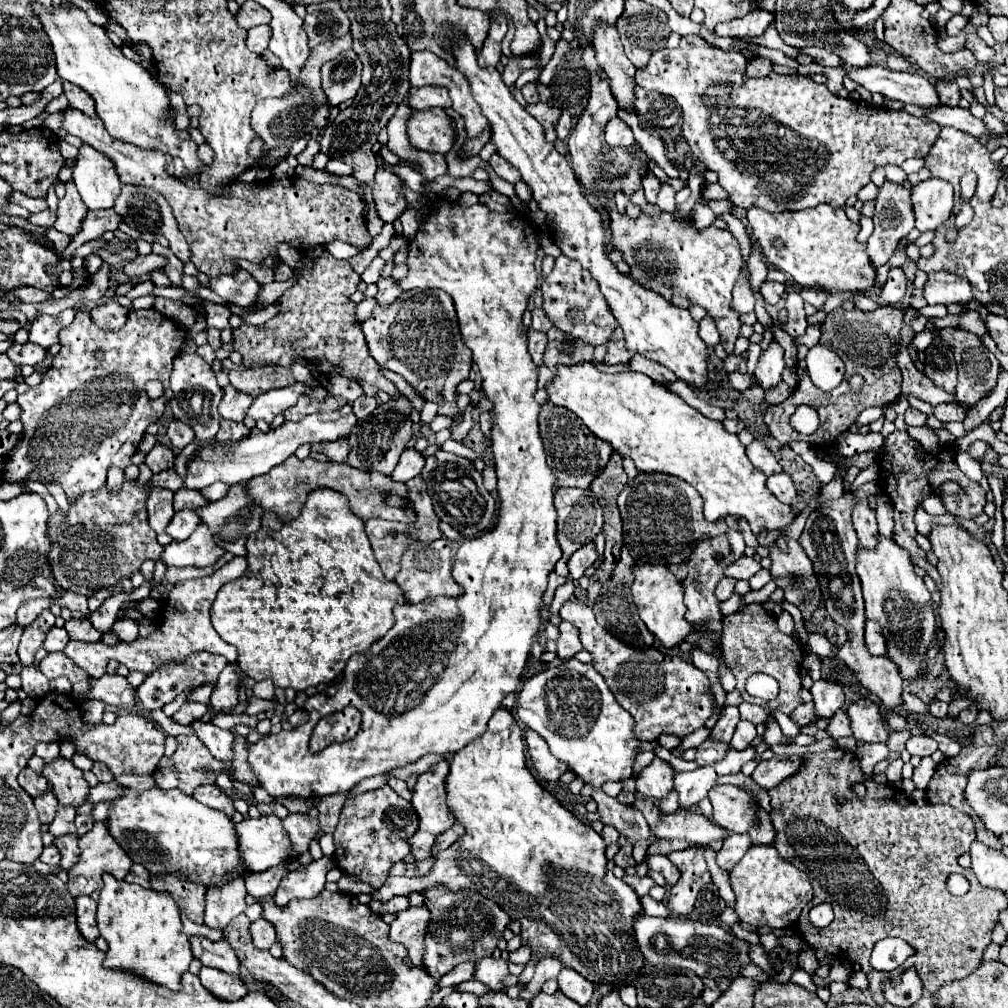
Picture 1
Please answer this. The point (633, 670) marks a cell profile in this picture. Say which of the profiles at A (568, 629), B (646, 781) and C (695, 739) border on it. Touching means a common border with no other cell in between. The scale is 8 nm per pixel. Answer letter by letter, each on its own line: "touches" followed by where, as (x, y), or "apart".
A: touches (577, 629)
B: apart
C: touches (693, 731)

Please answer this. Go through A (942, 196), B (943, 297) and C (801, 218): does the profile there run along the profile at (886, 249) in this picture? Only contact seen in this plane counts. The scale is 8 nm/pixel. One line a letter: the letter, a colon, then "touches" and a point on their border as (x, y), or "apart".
A: touches (913, 209)
B: apart
C: touches (869, 258)

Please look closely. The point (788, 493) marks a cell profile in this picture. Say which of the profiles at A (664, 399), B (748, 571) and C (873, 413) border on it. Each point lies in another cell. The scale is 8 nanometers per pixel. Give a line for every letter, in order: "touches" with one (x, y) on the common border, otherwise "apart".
A: touches (775, 496)
B: apart
C: apart

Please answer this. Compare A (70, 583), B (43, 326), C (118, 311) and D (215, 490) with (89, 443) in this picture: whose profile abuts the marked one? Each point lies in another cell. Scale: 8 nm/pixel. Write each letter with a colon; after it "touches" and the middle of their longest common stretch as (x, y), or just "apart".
A: touches (85, 492)
B: touches (66, 325)
C: touches (106, 329)
D: apart

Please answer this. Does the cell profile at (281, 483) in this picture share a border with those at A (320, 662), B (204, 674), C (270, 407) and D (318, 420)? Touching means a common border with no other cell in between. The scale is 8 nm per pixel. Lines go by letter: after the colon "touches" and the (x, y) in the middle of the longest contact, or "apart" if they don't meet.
A: touches (335, 491)
B: apart
C: apart
D: touches (269, 470)

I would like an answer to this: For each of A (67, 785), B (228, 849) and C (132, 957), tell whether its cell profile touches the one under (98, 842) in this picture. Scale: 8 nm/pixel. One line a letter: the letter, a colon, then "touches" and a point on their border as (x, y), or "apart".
A: apart
B: touches (117, 842)
C: touches (111, 875)

